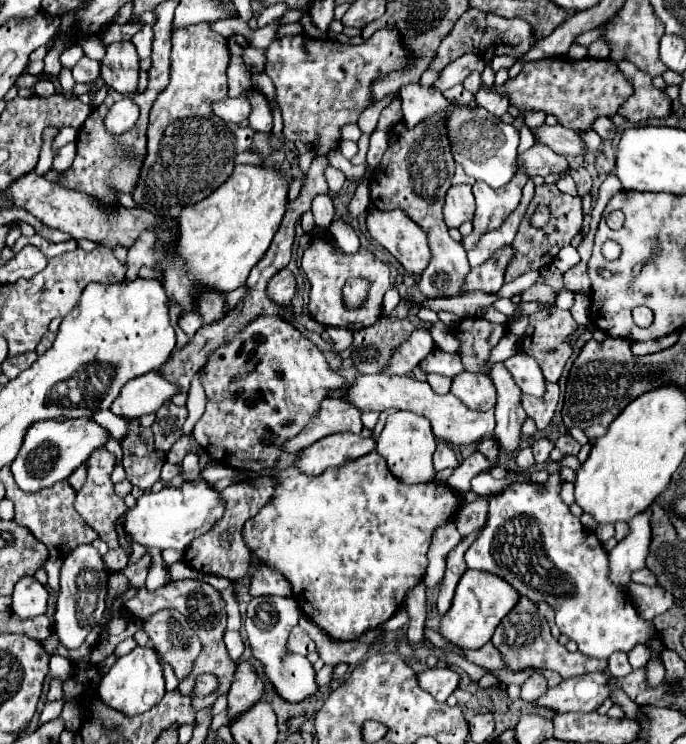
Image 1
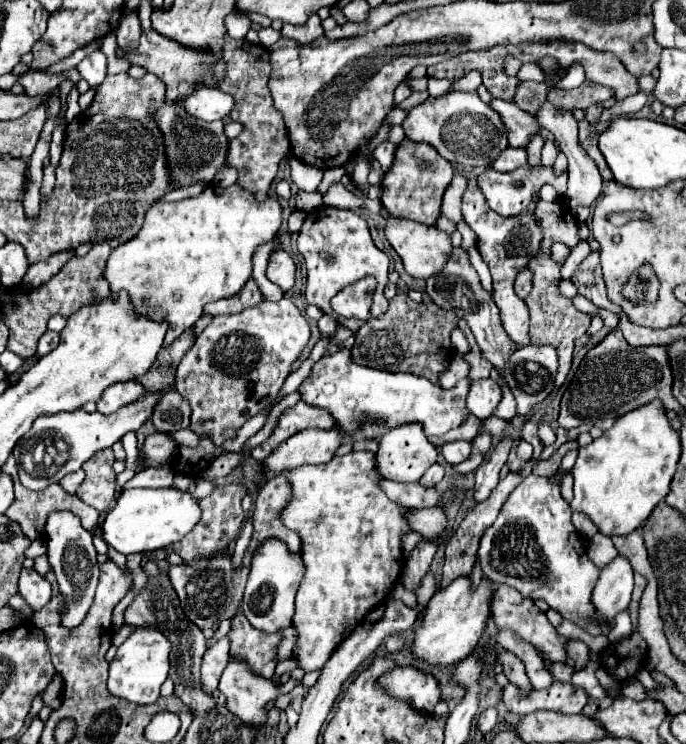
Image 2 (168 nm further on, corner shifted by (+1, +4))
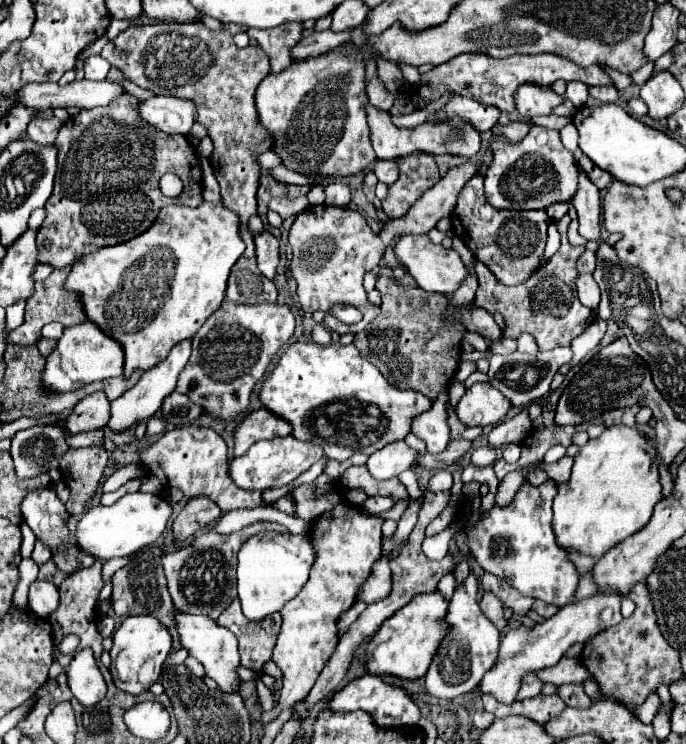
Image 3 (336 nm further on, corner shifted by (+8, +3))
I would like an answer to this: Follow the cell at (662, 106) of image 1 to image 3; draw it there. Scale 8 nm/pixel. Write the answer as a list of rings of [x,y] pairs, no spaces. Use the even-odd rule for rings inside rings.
[[[464,53],[464,55],[458,55],[458,57],[438,65],[438,67],[434,67],[432,71],[424,73],[418,89],[414,89],[414,91],[418,93],[418,97],[430,99],[430,101],[438,99],[446,91],[454,91],[454,93],[466,95],[466,97],[470,97],[478,103],[494,105],[500,111],[516,113],[514,91],[518,91],[518,87],[522,83],[538,83],[540,87],[546,87],[546,85],[552,85],[558,79],[582,81],[586,85],[614,85],[602,65],[578,67],[574,61],[562,59],[560,55],[554,55],[554,53],[512,55],[512,57],[506,57],[506,59],[494,59],[486,53]]]

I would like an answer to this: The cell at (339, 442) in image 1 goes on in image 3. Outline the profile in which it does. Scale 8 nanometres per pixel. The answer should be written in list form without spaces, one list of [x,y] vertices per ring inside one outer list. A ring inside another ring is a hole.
[[[278,437],[270,441],[258,441],[250,451],[242,457],[236,457],[230,463],[230,477],[240,489],[266,489],[266,487],[284,487],[292,483],[298,475],[302,475],[312,463],[316,463],[322,457],[322,447],[314,443],[302,443],[300,439]]]

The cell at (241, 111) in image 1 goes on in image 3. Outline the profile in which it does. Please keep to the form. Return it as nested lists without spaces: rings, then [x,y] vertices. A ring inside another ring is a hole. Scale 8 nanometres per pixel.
[[[150,97],[140,103],[140,117],[164,133],[186,135],[194,125],[196,107],[190,99],[178,97]]]

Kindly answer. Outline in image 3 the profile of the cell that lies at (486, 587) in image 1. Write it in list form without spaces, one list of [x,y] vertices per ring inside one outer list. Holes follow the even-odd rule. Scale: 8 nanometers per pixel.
[[[436,591],[430,595],[416,595],[406,607],[396,611],[386,623],[380,627],[378,635],[368,643],[368,673],[374,675],[396,675],[404,679],[420,679],[426,675],[434,651],[438,643],[442,643],[442,635],[446,635],[446,623],[442,623],[442,615],[446,615],[448,599],[438,595]]]

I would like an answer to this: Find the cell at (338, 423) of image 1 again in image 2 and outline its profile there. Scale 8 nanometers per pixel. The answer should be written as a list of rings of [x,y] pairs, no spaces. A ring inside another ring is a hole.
[[[297,402],[295,406],[287,408],[279,420],[277,426],[273,428],[273,434],[261,444],[255,446],[251,450],[251,456],[261,462],[263,458],[269,456],[269,452],[273,452],[277,448],[277,444],[281,444],[285,438],[293,436],[299,430],[305,428],[333,428],[333,418],[329,418],[327,410],[317,410],[315,406],[303,406],[303,402]]]

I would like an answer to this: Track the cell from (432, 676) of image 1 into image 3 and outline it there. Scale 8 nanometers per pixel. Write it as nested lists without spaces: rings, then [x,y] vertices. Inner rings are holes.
[[[364,675],[360,679],[354,679],[352,683],[348,683],[342,691],[338,691],[334,695],[334,699],[328,703],[328,707],[332,711],[364,709],[374,717],[374,721],[380,727],[410,727],[410,725],[418,725],[418,721],[422,717],[420,707],[414,703],[412,695],[398,685],[384,683],[384,679],[380,675]]]

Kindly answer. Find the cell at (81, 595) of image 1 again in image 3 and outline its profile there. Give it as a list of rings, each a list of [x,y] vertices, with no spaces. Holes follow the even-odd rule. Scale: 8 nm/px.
[[[38,489],[26,495],[24,503],[22,503],[22,515],[24,521],[28,523],[28,527],[34,531],[34,535],[52,551],[52,561],[56,563],[58,571],[72,575],[76,569],[80,569],[80,553],[78,545],[74,543],[74,537],[70,535],[68,529],[68,511],[64,507],[64,503],[56,497],[54,489]]]

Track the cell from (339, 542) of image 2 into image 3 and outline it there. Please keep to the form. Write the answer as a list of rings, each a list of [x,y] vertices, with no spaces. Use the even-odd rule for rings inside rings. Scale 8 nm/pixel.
[[[340,503],[332,511],[310,521],[306,535],[314,547],[316,561],[310,569],[308,583],[280,611],[282,631],[278,635],[272,661],[284,673],[284,687],[274,711],[262,715],[262,725],[276,719],[282,709],[292,707],[310,693],[316,677],[338,643],[336,623],[340,615],[356,603],[358,589],[372,573],[372,565],[382,557],[382,523],[384,519],[370,515],[352,503]]]

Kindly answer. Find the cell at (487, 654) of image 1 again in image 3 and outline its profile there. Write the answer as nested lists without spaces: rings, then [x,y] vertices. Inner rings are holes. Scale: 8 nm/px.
[[[530,673],[530,675],[526,675],[526,679],[522,679],[522,687],[520,687],[520,691],[518,691],[518,701],[540,695],[542,685],[544,685],[544,683],[542,683],[538,677],[534,677],[532,673]]]

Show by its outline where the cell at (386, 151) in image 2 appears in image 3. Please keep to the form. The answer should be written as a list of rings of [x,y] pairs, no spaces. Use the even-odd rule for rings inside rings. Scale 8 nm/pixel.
[[[376,159],[372,171],[376,173],[378,181],[382,181],[386,185],[390,185],[390,183],[394,183],[398,179],[398,165],[396,165],[396,161],[380,161],[380,159]]]

